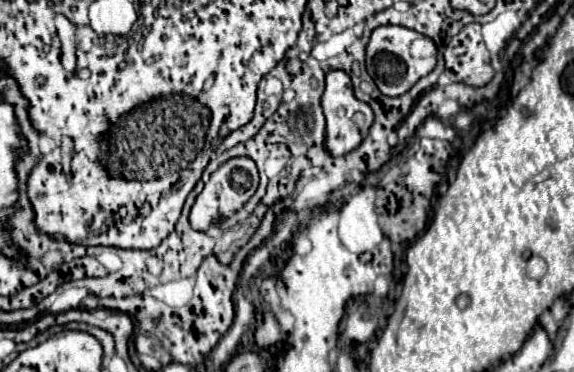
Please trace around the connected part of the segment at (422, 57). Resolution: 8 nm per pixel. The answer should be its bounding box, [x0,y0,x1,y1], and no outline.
[367,26,437,96]

